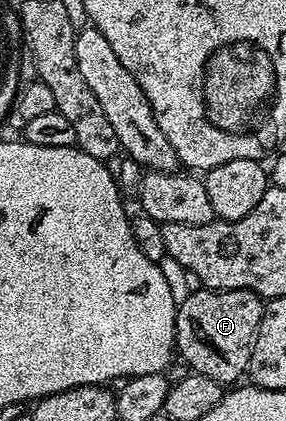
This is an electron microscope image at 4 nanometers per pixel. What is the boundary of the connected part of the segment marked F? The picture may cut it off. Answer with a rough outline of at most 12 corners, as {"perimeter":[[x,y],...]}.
{"perimeter":[[192,290],[175,350],[194,374],[238,384],[263,296]]}

